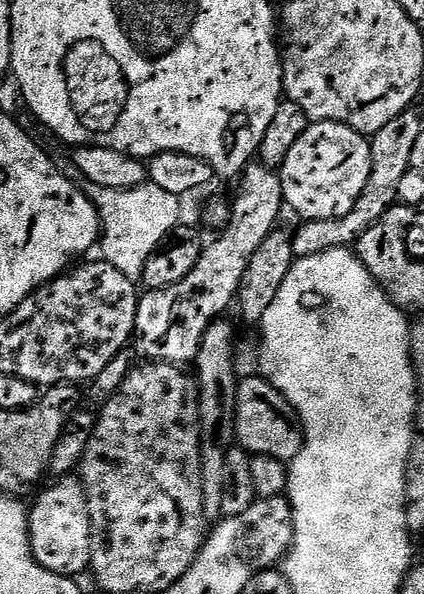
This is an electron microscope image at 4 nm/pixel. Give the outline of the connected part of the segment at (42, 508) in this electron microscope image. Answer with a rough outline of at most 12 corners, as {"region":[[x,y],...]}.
{"region":[[69,475],[30,509],[32,553],[75,578],[93,562],[94,513]]}

